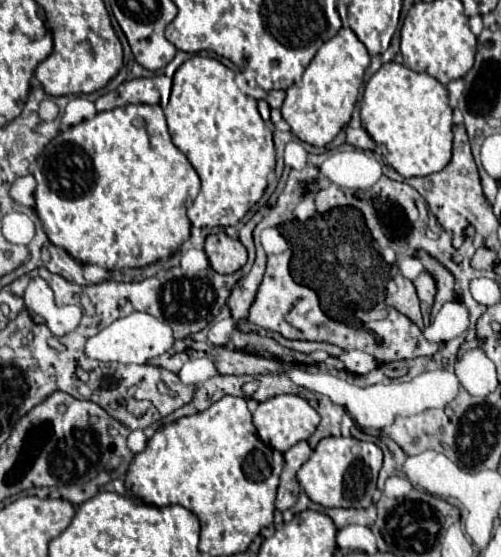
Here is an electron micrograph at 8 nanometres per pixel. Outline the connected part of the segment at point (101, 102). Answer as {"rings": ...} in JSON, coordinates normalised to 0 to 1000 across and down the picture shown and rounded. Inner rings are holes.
{"rings":[[[329,135],[281,138],[242,149],[234,160],[202,171],[190,181],[194,199],[218,199],[257,185],[293,185],[329,192],[337,183],[345,144]]]}

